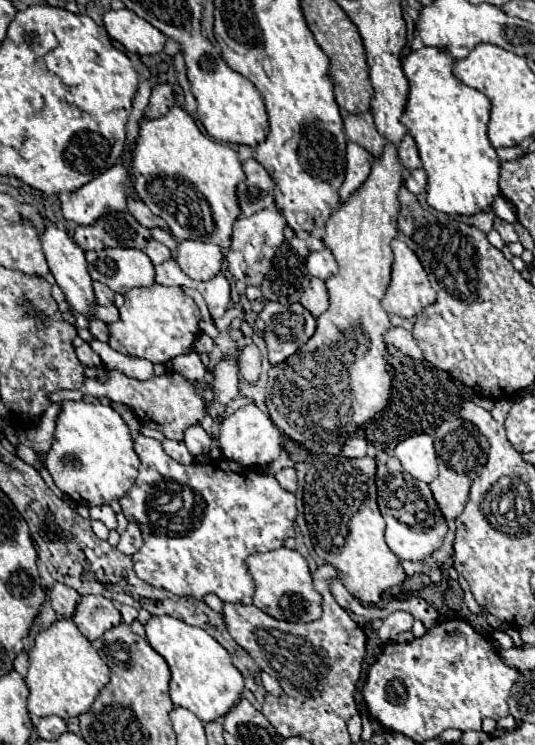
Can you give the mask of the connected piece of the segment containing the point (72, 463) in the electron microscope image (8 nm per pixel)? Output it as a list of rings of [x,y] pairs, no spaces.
[[[63,401],[53,445],[45,453],[43,465],[51,473],[55,485],[73,503],[89,503],[89,507],[93,507],[107,505],[129,491],[137,477],[139,459],[133,451],[129,427],[111,405]]]

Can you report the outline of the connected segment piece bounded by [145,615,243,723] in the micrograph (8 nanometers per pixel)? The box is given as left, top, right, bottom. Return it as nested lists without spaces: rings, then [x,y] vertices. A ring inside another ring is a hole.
[[[153,615],[145,623],[149,645],[167,661],[171,669],[171,701],[175,707],[185,707],[203,723],[223,717],[241,697],[243,677],[233,667],[231,655],[207,631],[191,627],[169,615]]]

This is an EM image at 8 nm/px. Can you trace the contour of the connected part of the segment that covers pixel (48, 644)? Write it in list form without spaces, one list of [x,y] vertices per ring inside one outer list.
[[[61,619],[37,633],[29,651],[29,671],[25,683],[29,687],[27,709],[31,715],[57,715],[67,721],[89,711],[99,691],[109,683],[109,669],[93,649],[91,641],[75,627],[75,623]]]

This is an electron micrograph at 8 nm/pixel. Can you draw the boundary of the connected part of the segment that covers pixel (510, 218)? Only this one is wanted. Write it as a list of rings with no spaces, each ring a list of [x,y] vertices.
[[[503,195],[497,197],[497,203],[493,203],[493,209],[495,209],[495,215],[499,219],[503,219],[503,221],[507,221],[507,223],[515,223],[517,221],[517,215],[515,215],[511,203]]]

